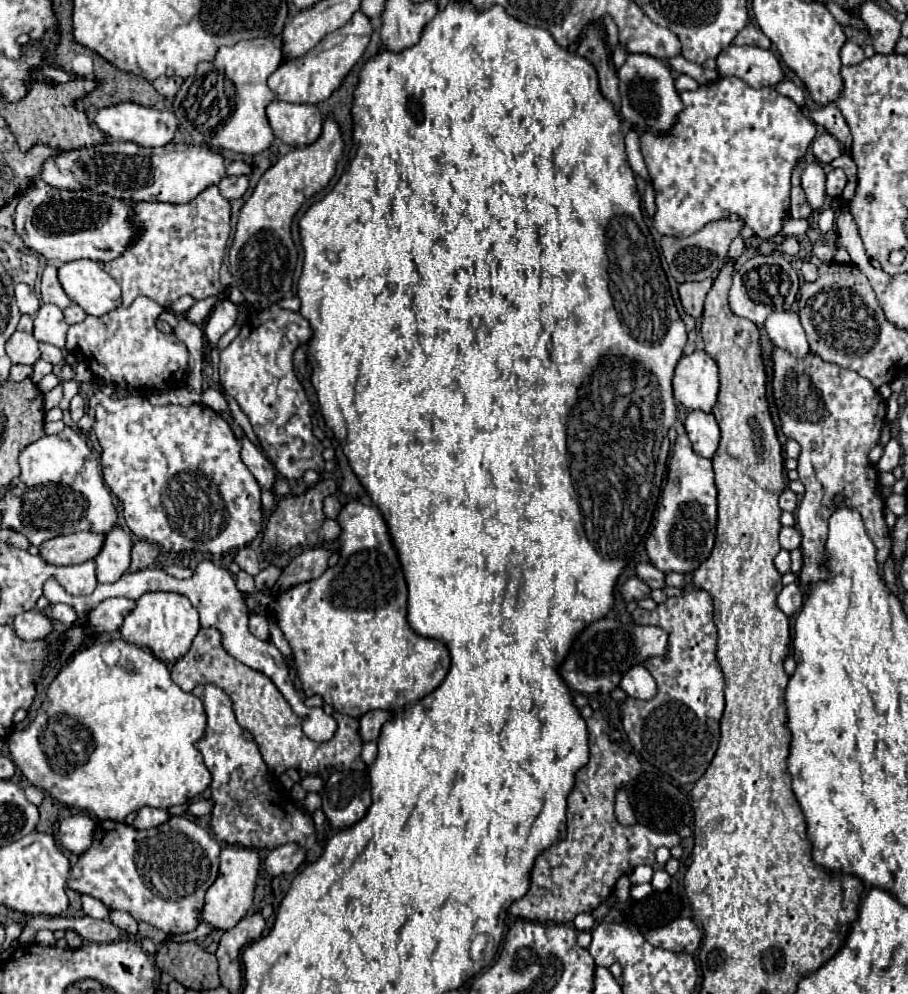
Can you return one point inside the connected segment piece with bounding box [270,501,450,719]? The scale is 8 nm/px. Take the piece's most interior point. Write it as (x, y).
(352, 645)

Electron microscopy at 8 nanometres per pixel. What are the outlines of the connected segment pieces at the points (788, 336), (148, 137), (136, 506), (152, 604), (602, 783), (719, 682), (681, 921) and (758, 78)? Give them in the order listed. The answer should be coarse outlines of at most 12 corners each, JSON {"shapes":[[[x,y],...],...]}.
{"shapes":[[[774,311],[764,329],[774,347],[810,353],[798,313]],[[136,103],[96,111],[94,123],[112,139],[162,147],[178,119]],[[102,391],[102,473],[130,531],[228,553],[260,485],[206,405]],[[144,593],[122,637],[178,661],[198,633],[180,593]],[[588,719],[568,835],[534,865],[514,917],[572,923],[676,833],[622,827],[614,795],[640,759]],[[686,589],[634,621],[670,633],[658,693],[622,723],[644,761],[696,783],[720,739],[712,597]],[[680,916],[666,927],[648,931],[654,947],[694,953],[702,931]],[[728,45],[716,57],[720,77],[774,87],[784,77],[776,55]]]}

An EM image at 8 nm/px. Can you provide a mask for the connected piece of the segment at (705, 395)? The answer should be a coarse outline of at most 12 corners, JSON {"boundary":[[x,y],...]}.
{"boundary":[[704,351],[684,355],[674,371],[674,397],[710,413],[718,365]]}

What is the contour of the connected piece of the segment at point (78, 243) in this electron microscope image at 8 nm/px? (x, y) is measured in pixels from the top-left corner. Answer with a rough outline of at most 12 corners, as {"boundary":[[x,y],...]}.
{"boundary":[[26,189],[12,219],[30,251],[106,263],[138,233],[130,205]]}

